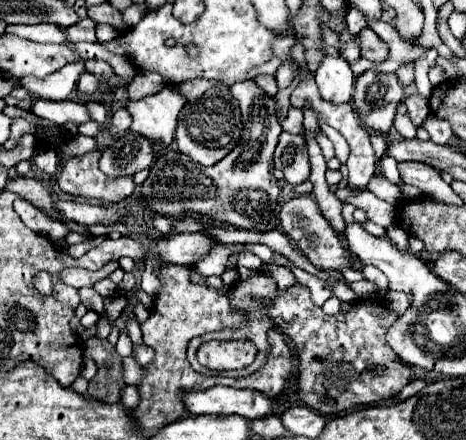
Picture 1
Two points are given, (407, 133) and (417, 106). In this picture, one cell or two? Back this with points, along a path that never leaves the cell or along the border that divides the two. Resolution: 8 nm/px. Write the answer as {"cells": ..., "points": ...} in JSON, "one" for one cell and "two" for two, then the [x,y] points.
{"cells":"two","points":[[403,102],[406,104],[408,115],[410,116],[412,123],[414,123],[414,125],[417,128]]}

